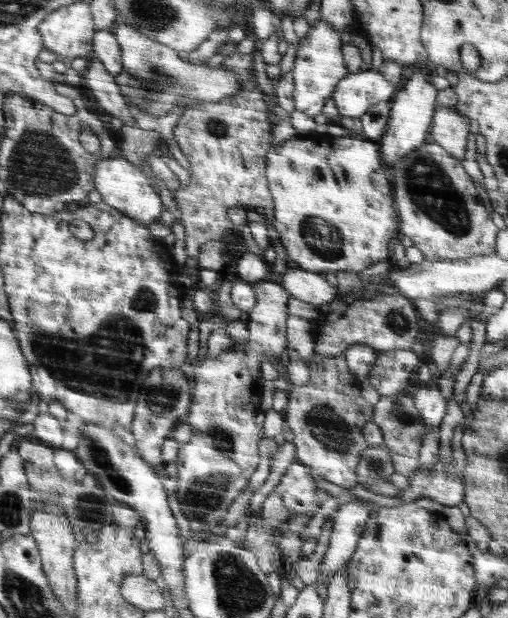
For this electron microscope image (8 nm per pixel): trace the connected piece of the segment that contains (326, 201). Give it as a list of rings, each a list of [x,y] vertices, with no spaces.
[[[328,133],[316,134],[309,136],[296,135],[289,140],[283,142],[274,142],[274,145],[269,149],[266,176],[269,179],[269,188],[272,189],[272,197],[275,201],[275,215],[272,225],[275,226],[279,237],[279,242],[285,247],[286,253],[291,260],[295,261],[301,269],[318,272],[322,275],[334,275],[339,270],[351,270],[351,272],[359,272],[375,262],[379,262],[379,258],[391,256],[387,254],[387,242],[395,236],[395,224],[401,220],[397,220],[397,210],[395,210],[395,193],[392,190],[392,185],[387,180],[385,168],[381,166],[381,158],[379,158],[379,150],[373,142],[361,136],[346,136],[346,137],[333,137]]]

